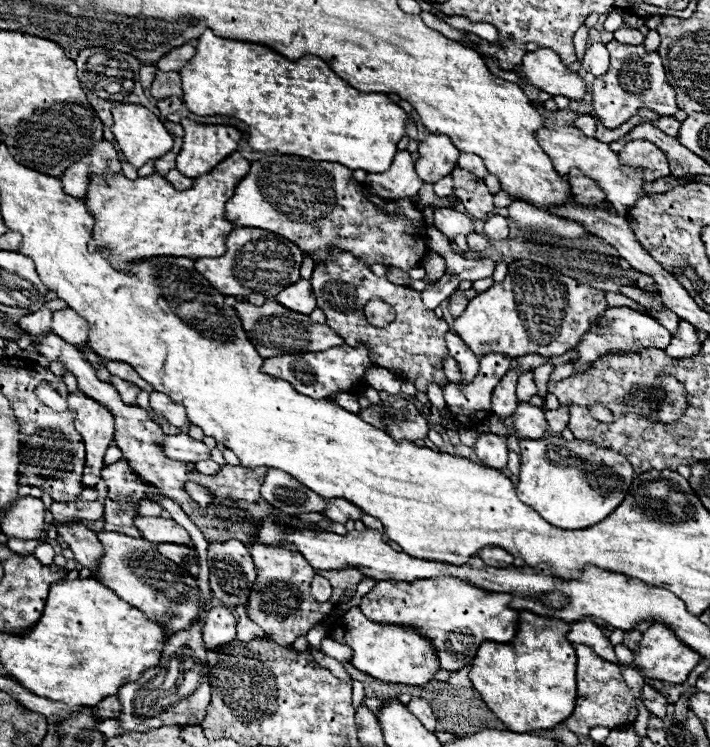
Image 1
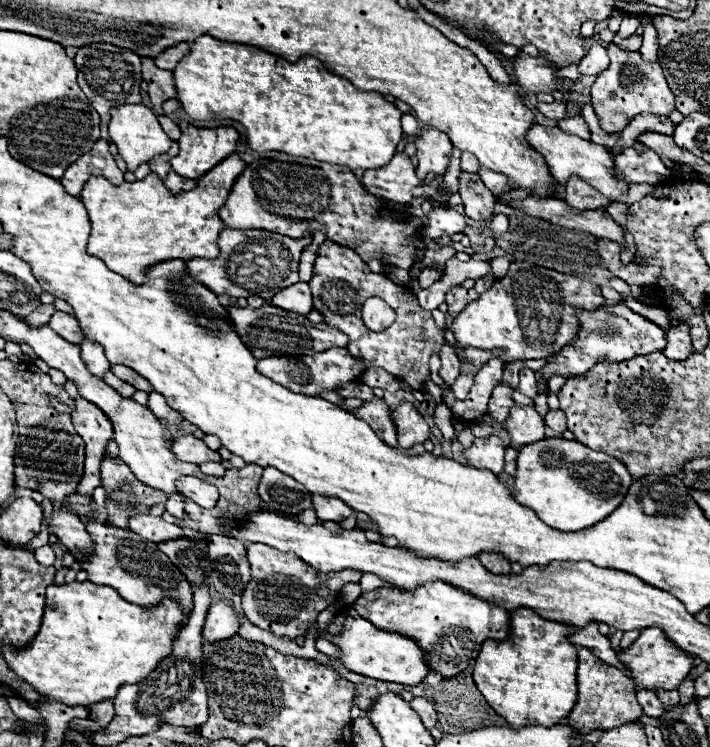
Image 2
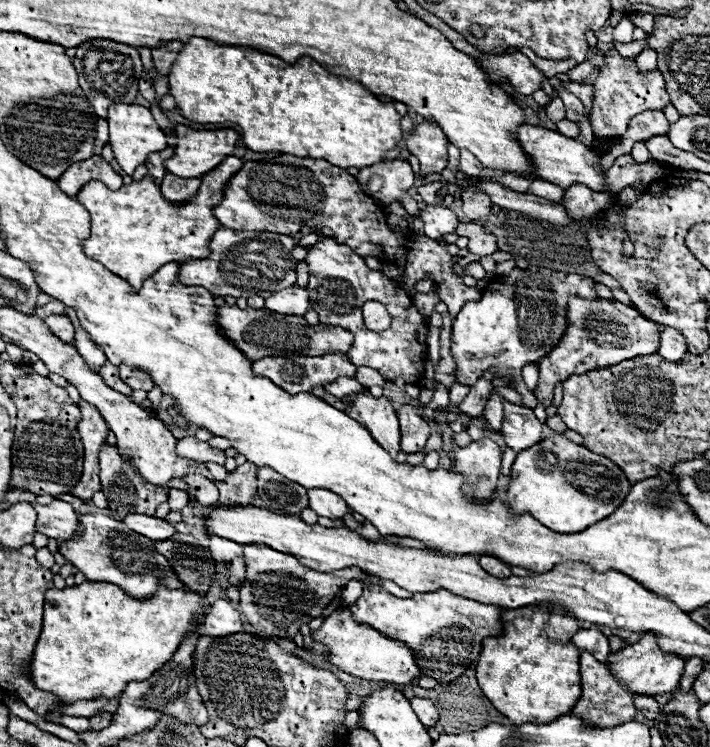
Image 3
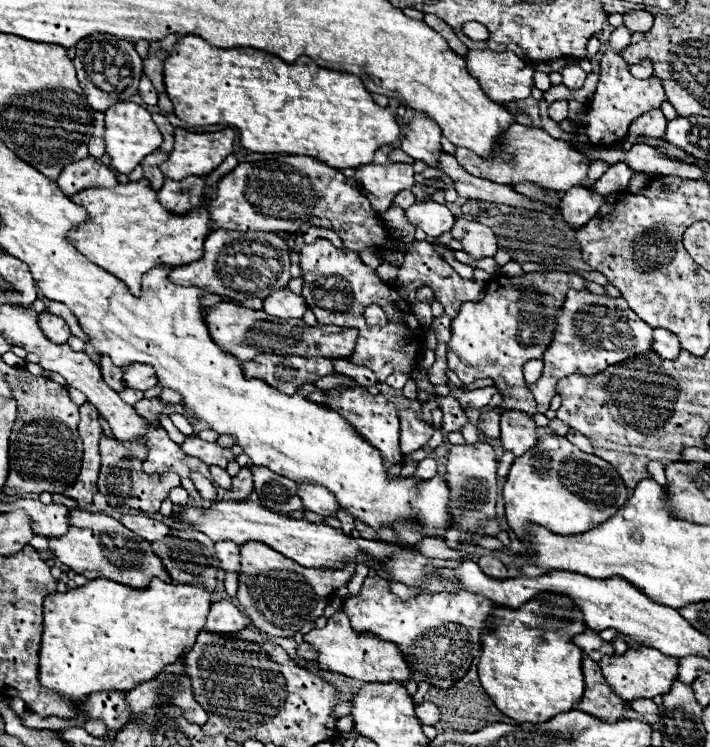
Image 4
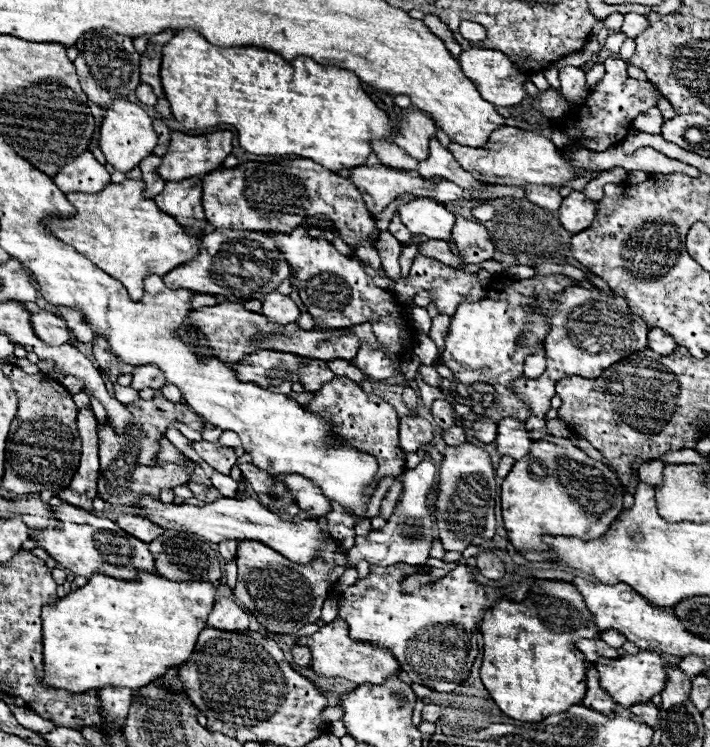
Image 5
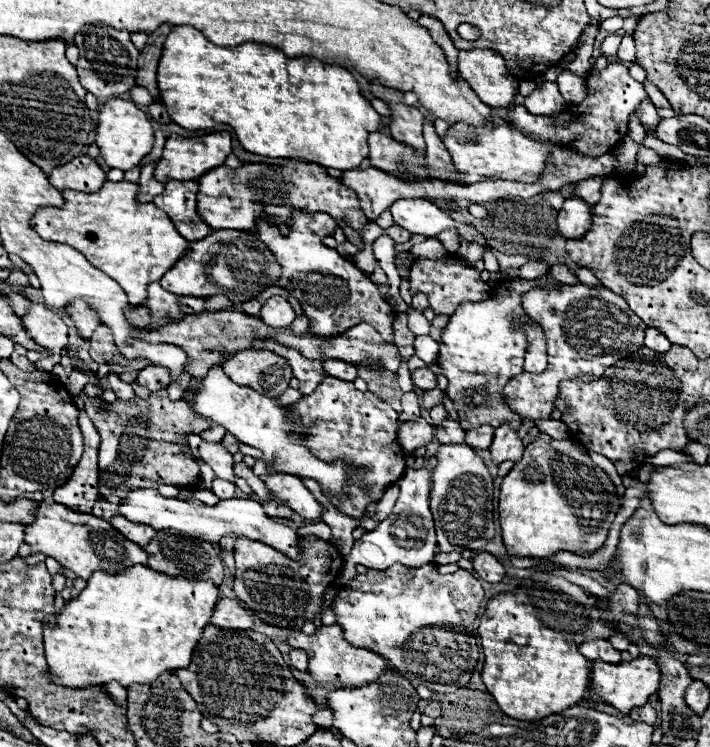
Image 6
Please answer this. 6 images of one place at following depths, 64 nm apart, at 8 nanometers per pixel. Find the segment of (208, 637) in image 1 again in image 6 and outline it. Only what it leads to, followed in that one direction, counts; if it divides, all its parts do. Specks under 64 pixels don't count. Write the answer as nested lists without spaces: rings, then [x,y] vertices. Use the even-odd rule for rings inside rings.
[[[222,598],[216,608],[214,614],[210,618],[210,624],[214,626],[222,626],[222,628],[236,628],[236,630],[250,630],[254,626],[254,618],[248,610],[244,610],[240,606],[238,600],[232,598]]]

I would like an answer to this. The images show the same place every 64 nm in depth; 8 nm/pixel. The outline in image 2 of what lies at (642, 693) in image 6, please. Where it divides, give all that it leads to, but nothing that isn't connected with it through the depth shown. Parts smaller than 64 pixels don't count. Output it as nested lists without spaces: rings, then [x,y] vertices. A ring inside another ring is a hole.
[[[650,628],[650,630],[644,630],[630,648],[620,650],[618,660],[624,664],[624,668],[628,670],[628,676],[634,680],[634,686],[638,690],[658,690],[658,688],[676,690],[680,682],[688,676],[694,658],[690,658],[690,654],[682,654],[682,650],[674,650],[670,642],[662,638],[660,630]]]

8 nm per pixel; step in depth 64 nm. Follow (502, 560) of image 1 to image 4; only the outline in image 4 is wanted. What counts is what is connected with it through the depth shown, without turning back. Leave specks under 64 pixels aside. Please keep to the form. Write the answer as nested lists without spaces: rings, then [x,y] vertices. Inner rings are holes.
[[[480,556],[478,566],[482,568],[484,574],[488,574],[492,578],[506,578],[506,566],[494,556]]]

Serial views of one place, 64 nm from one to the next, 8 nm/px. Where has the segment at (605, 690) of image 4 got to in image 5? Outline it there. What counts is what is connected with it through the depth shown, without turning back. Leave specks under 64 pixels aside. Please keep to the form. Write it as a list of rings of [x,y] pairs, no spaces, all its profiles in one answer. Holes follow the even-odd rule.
[[[592,664],[588,666],[588,690],[586,690],[586,696],[584,696],[582,704],[586,708],[590,708],[590,710],[596,710],[596,712],[614,716],[612,712],[614,712],[616,702],[600,688],[600,684],[598,684],[598,672],[594,670]]]

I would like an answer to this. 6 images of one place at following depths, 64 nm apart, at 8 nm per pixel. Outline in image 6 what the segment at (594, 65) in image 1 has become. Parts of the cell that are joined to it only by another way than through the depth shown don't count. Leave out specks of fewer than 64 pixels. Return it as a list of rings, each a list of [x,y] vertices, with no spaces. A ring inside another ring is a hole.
[[[562,72],[558,76],[558,86],[560,86],[560,94],[564,96],[566,102],[570,104],[578,104],[586,98],[586,80],[580,76],[574,76],[572,72]]]

